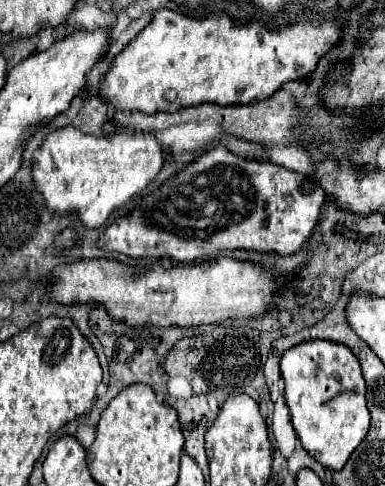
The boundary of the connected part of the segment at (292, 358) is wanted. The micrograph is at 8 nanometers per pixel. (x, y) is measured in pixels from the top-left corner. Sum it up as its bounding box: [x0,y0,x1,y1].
[281,340,369,470]

